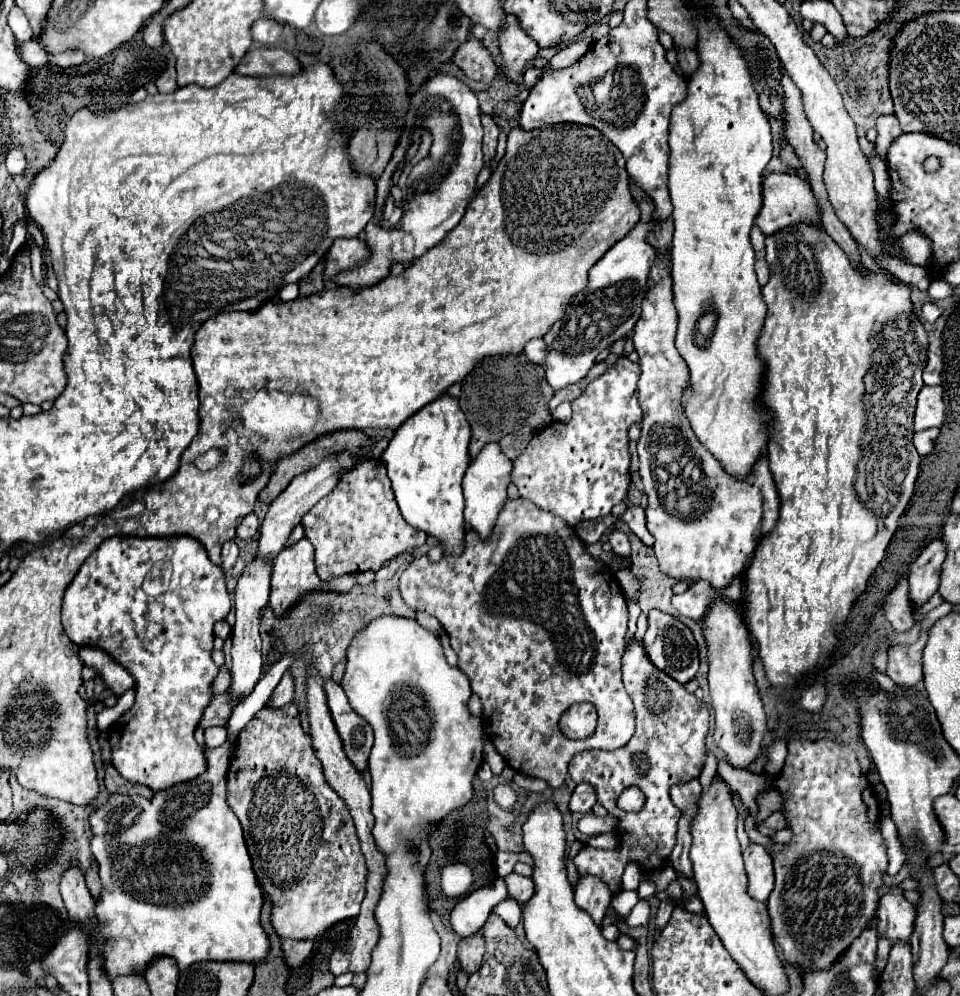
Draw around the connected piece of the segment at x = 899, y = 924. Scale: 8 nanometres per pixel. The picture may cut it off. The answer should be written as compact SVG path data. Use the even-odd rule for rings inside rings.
M893 886L893 892L881 898L877 918L879 938L887 938L891 946L897 942L909 942L915 922L915 906L903 898L903 890L897 890L897 886Z

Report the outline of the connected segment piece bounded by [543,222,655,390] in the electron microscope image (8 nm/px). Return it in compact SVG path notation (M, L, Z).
M653 222L637 224L627 236L613 244L605 256L589 270L589 282L567 306L565 316L557 320L543 336L547 344L545 378L551 388L565 388L589 372L597 356L615 340L627 336L641 314L641 302L647 292L647 274L655 262L655 248L647 244L645 236L655 226Z

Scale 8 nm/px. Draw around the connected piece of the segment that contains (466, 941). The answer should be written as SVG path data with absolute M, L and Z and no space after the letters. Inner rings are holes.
M481 932L467 936L459 942L459 950L457 950L457 960L459 960L459 968L467 974L473 974L479 970L481 966L481 958L485 952L485 940L481 936Z

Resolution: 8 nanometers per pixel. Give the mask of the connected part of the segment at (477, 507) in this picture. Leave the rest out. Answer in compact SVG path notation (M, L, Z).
M487 444L475 460L469 464L465 478L463 478L463 494L465 494L465 524L473 528L477 534L481 534L483 540L489 538L495 518L499 510L503 508L503 502L507 500L507 484L511 482L511 460L501 452L499 444Z

